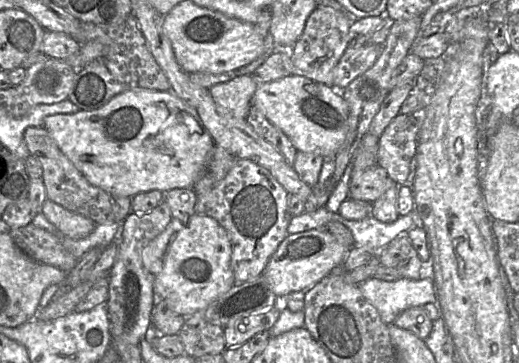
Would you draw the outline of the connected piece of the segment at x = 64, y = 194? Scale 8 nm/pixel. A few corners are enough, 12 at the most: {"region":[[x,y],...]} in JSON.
{"region":[[43,127],[24,132],[46,199],[95,224],[122,223],[131,198],[91,185]]}

